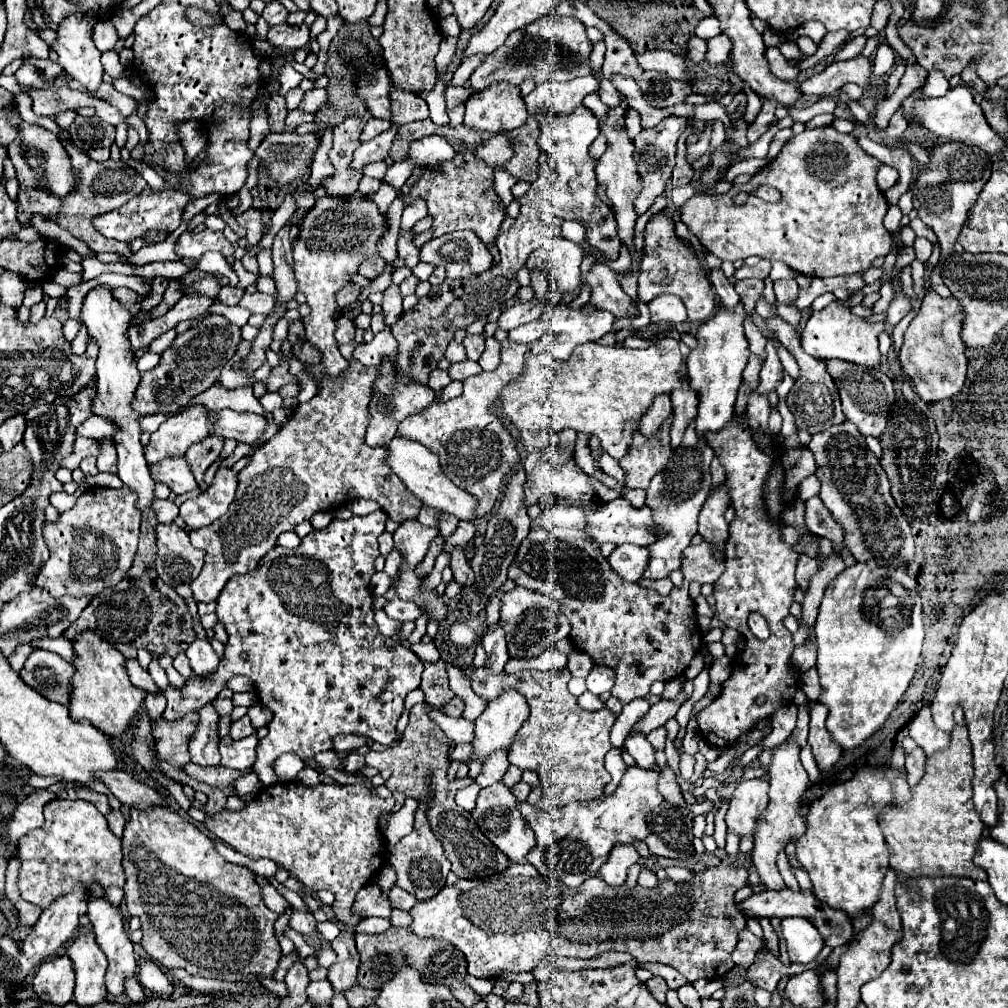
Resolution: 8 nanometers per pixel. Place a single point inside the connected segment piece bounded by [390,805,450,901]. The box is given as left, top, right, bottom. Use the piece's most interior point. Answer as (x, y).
(418, 858)

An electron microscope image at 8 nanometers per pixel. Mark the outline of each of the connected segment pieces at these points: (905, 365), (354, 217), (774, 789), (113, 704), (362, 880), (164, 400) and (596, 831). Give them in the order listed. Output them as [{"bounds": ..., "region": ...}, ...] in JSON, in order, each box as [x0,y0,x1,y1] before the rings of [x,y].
[{"bounds":[899,291,968,403],"region":[[[932,291],[926,293],[916,317],[910,321],[906,341],[904,340],[899,352],[900,365],[904,377],[908,377],[910,385],[916,387],[916,393],[926,403],[948,399],[956,395],[964,385],[968,357],[966,357],[966,345],[960,337],[962,325],[964,325],[964,313],[956,297],[944,299]]]},{"bounds":[294,193,386,379],"region":[[[358,193],[356,197],[328,197],[316,195],[316,205],[308,209],[304,221],[300,221],[300,233],[294,241],[294,275],[298,281],[298,291],[306,295],[306,303],[312,313],[302,319],[306,329],[306,341],[320,351],[320,363],[304,365],[304,371],[310,379],[320,375],[342,377],[350,369],[350,363],[340,355],[338,343],[334,339],[338,303],[336,295],[340,289],[352,283],[352,275],[358,273],[358,267],[368,259],[378,255],[378,241],[386,233],[386,213],[378,209],[370,195]]]},{"bounds":[752,741,808,889],"region":[[[784,741],[774,749],[774,759],[770,765],[770,803],[766,811],[758,819],[758,831],[754,837],[754,851],[752,851],[752,863],[758,869],[758,875],[762,879],[762,885],[766,889],[784,889],[784,879],[776,867],[778,853],[790,843],[798,841],[806,833],[806,819],[798,813],[800,811],[800,799],[804,791],[808,789],[808,775],[800,763],[798,757],[798,745]]]},{"bounds":[70,631,146,737],"region":[[[92,631],[80,633],[74,639],[74,653],[78,659],[74,661],[76,675],[72,677],[72,701],[70,701],[70,717],[74,721],[90,721],[94,727],[102,729],[102,733],[120,737],[122,733],[134,729],[140,707],[146,699],[146,691],[136,689],[124,669],[124,657],[112,645],[96,637]]]},{"bounds":[204,783,396,927],"region":[[[274,783],[274,785],[264,787],[252,803],[244,805],[242,811],[230,813],[224,809],[216,817],[206,817],[204,825],[220,841],[228,843],[230,847],[248,855],[250,859],[268,857],[276,865],[282,865],[286,871],[290,871],[292,877],[296,877],[308,889],[314,889],[314,891],[318,891],[316,887],[330,889],[336,895],[336,901],[332,905],[336,919],[346,927],[356,927],[362,921],[362,917],[352,911],[356,893],[372,881],[372,877],[384,867],[388,859],[388,855],[382,853],[384,835],[378,829],[378,815],[382,811],[394,809],[394,803],[396,803],[394,797],[382,799],[370,793],[362,785],[324,785],[322,783],[316,787],[304,787],[302,783]]]},{"bounds":[132,315,240,415],"region":[[[222,315],[206,317],[196,327],[178,335],[174,343],[162,353],[160,365],[142,375],[140,389],[136,389],[136,397],[132,399],[132,409],[136,409],[140,415],[156,415],[170,411],[176,413],[188,407],[192,397],[214,385],[220,369],[230,361],[230,353],[236,351],[238,341],[240,327],[228,323],[228,319]]]},{"bounds":[518,767,664,887],"region":[[[628,767],[612,795],[600,795],[592,801],[574,801],[572,805],[552,811],[536,809],[536,805],[528,801],[518,801],[518,809],[526,817],[538,841],[528,853],[528,863],[546,877],[554,877],[568,887],[578,887],[608,861],[608,855],[616,845],[646,841],[646,817],[660,803],[664,803],[664,797],[658,793],[658,773],[644,771],[640,767]]]}]

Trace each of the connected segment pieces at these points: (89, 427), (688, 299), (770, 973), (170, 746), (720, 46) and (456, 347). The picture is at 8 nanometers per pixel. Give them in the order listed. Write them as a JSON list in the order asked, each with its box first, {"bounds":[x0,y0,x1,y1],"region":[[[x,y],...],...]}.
[{"bounds":[76,415,116,439],"region":[[[92,415],[90,419],[86,419],[86,421],[78,427],[76,435],[82,435],[82,437],[96,437],[96,439],[100,439],[100,437],[110,437],[110,439],[112,439],[112,433],[114,433],[114,431],[116,431],[116,427],[110,425],[108,419]]]},{"bounds":[638,213,716,323],"region":[[[658,213],[648,221],[642,251],[644,251],[644,257],[642,257],[642,267],[638,275],[638,299],[642,303],[648,303],[662,293],[672,293],[672,295],[678,295],[682,303],[686,305],[690,323],[704,323],[714,315],[716,295],[710,287],[706,271],[702,269],[694,249],[684,245],[674,235],[674,221],[666,213]]]},{"bounds":[750,945,832,993],"region":[[[825,945],[816,961],[812,961],[808,965],[800,965],[800,963],[791,963],[789,966],[782,965],[780,959],[774,957],[774,955],[764,957],[762,961],[758,959],[758,963],[750,969],[752,983],[756,983],[756,985],[760,985],[760,989],[766,989],[766,991],[772,993],[776,989],[780,977],[795,975],[806,970],[815,970],[819,964],[824,964],[831,952],[832,948]]]},{"bounds":[152,713,198,769],"region":[[[188,713],[178,721],[156,721],[152,725],[152,735],[156,739],[156,751],[162,761],[184,769],[190,763],[188,741],[198,725],[198,713]]]},{"bounds":[706,35,732,63],"region":[[[718,35],[712,39],[712,51],[716,57],[706,57],[710,63],[724,63],[732,51],[732,39],[728,35]]]},{"bounds":[446,343,468,363],"region":[[[450,343],[448,345],[448,349],[446,349],[446,359],[448,361],[452,361],[452,363],[460,363],[460,361],[468,361],[468,357],[466,357],[466,349],[464,349],[464,345],[460,345],[460,343]]]}]

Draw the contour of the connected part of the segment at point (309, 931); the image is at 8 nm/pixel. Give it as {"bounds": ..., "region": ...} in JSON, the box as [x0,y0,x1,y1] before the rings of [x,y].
{"bounds":[290,909,318,937],"region":[[[294,909],[292,919],[290,919],[290,927],[292,927],[294,931],[298,931],[298,933],[304,935],[304,937],[316,935],[316,925],[318,925],[318,921],[314,919],[312,913],[300,913],[300,911]]]}

